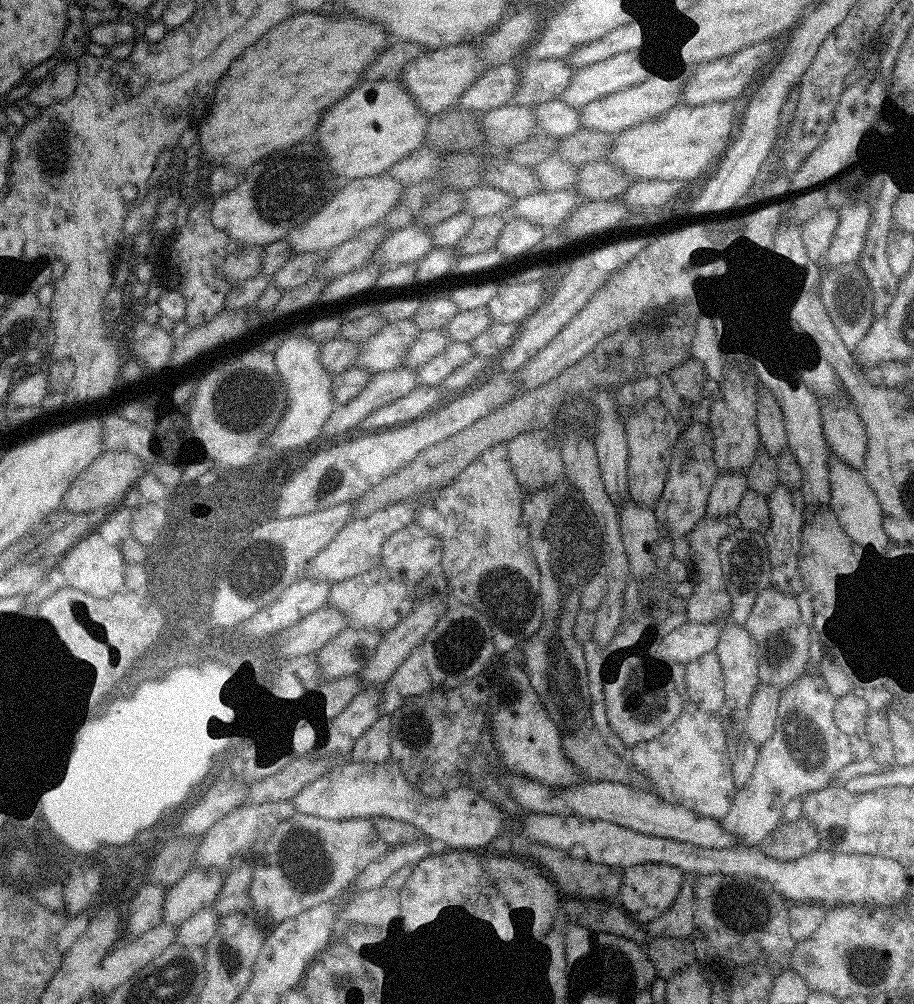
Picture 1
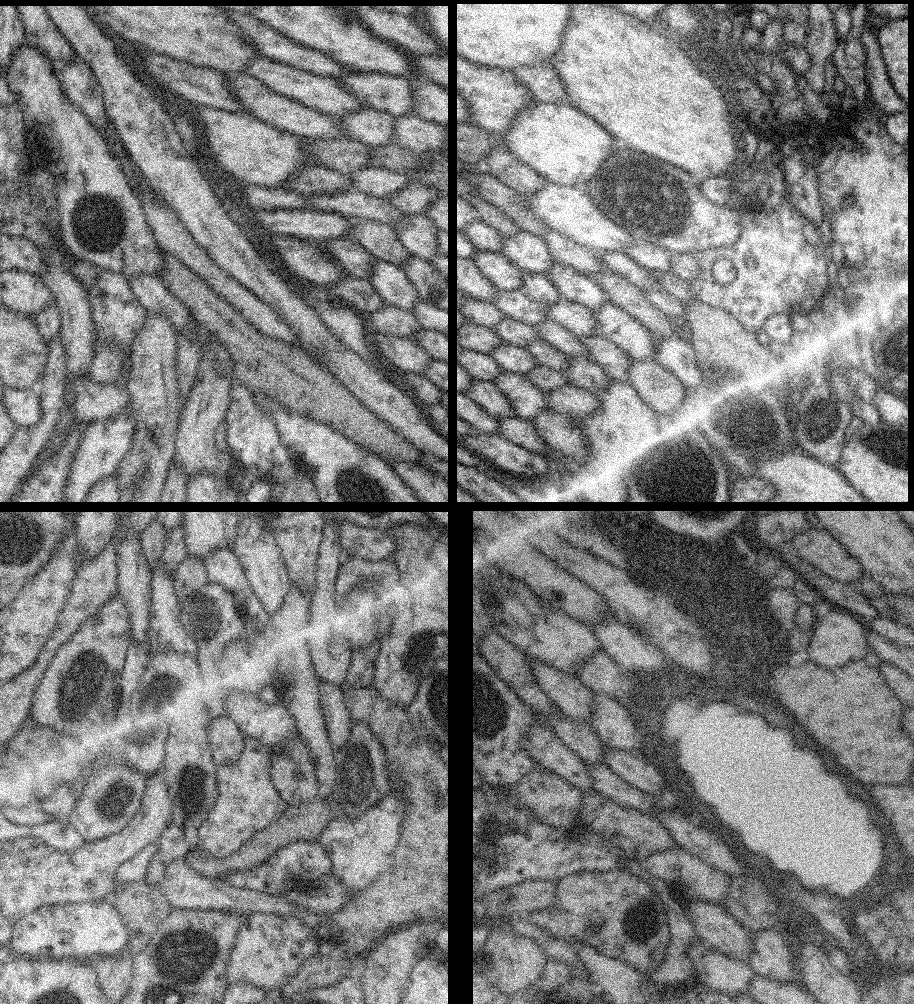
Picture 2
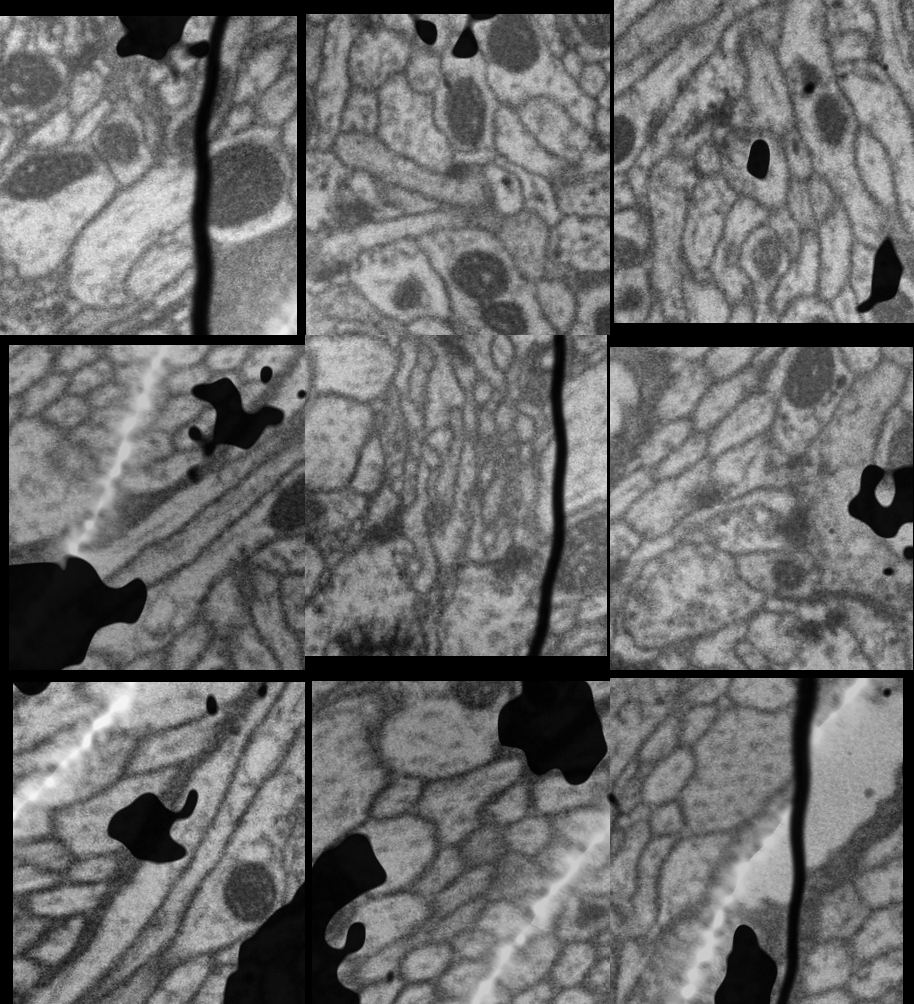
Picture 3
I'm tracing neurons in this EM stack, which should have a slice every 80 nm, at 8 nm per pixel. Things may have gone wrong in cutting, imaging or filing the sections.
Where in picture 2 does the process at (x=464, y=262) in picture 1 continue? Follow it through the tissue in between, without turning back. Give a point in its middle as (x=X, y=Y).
(x=463, y=273)

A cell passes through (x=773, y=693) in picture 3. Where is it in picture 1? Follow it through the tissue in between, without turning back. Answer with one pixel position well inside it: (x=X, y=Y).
(x=93, y=566)

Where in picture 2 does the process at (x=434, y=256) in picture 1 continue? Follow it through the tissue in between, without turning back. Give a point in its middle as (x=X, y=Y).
(x=495, y=267)

